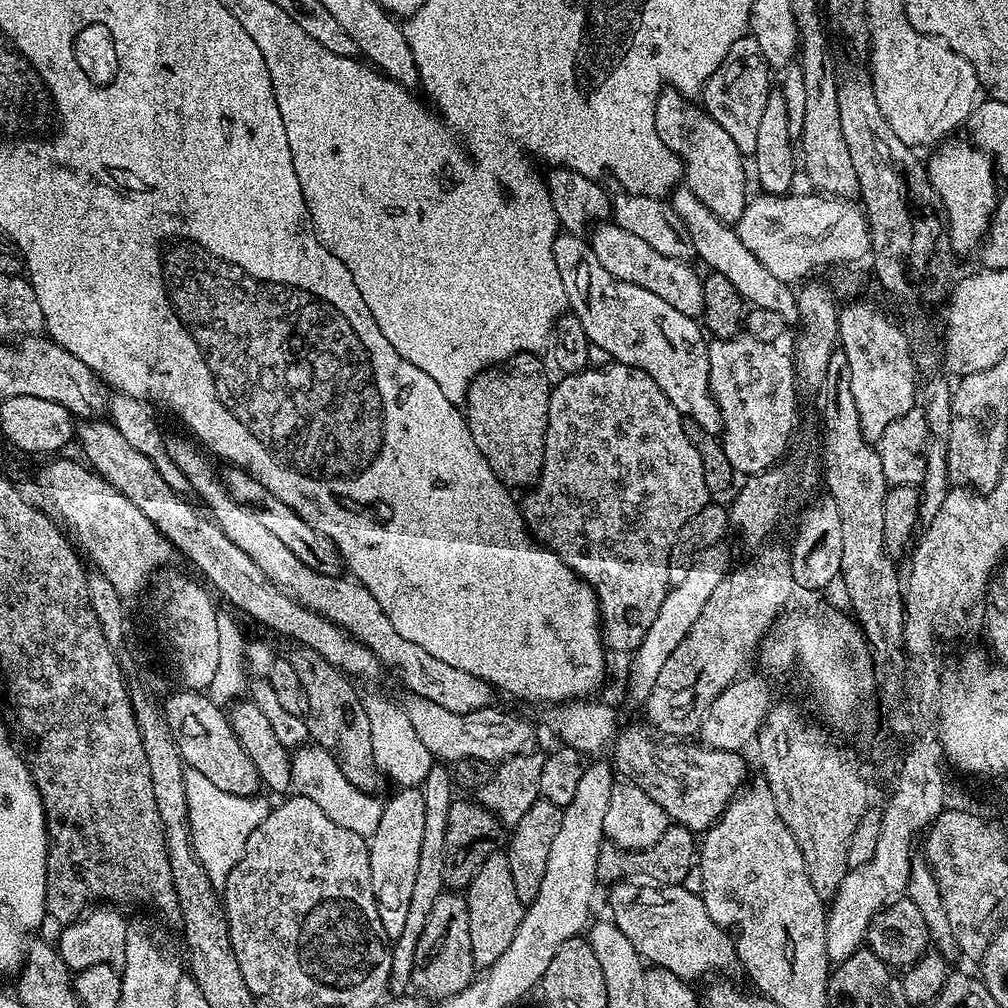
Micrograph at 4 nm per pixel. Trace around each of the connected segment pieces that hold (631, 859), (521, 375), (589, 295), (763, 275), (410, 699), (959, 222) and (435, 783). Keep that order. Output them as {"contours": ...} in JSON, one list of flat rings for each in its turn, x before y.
{"contours":[[[673,823,666,834,652,848,643,848,640,852,632,852,629,848,619,848,614,843,605,842,598,850,598,866,596,878,601,885,611,886,629,878,647,878,658,884,684,884,687,876,694,872,698,860,698,840,688,828]],[[535,353,512,356,500,367,480,372,465,392,465,420,474,446,510,490,526,490,541,476,552,382,537,358]],[[557,236,554,263,558,265,571,315,582,324,590,344,612,356,608,358,615,363,634,366,650,374,681,416,693,420,702,430,719,433,722,425,710,390,709,341,704,340,705,329,693,317,682,314,682,310,674,310,674,306,658,298,658,294,650,294,650,290,642,290,642,286,634,286,634,282,614,278,614,274,594,258,591,243,584,236]],[[680,186,671,193,670,203,672,209,682,218,686,230,690,230,690,242,694,242,694,250,698,260,713,272,722,274,734,282,734,290,752,308,761,308,762,310,774,310,774,314,782,314,785,325,792,326,799,321,798,302,796,301,796,292,793,285,782,282,782,278,774,278,746,246,738,238,735,227,731,223,724,223,706,208,703,202,700,202,695,194,686,186]],[[405,695,402,707,409,716,410,726,417,731,422,745,433,758,440,762,455,762,460,759,484,759,491,762,503,762,533,751,536,744,536,732,524,720,499,712,494,706,476,709,470,713,451,713,431,700]],[[952,138,941,143,933,151,937,152,926,160,928,180,934,186,936,193,940,195,941,202,944,203,944,210,948,217,948,237,952,239,953,253,975,253,984,235,988,233,988,224,996,208,997,173,994,171,994,161,987,152,981,152,971,143,963,144,962,141,956,139]],[[433,763,432,769,419,786,422,802,426,806,426,819,422,829,422,847,418,854,418,871,414,874,414,894,410,894,410,906,406,910,406,926,402,926,402,934,395,937,391,945,392,965,388,975,388,992,404,994,409,991,414,970,415,948,422,936,423,927,430,917,434,902,446,891,444,883,444,863,446,862,446,822,448,811,454,799,453,773,443,763]]]}

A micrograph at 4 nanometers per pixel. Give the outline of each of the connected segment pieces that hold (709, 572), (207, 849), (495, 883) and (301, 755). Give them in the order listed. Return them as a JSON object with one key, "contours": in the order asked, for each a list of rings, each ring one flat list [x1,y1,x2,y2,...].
{"contours":[[[724,546,708,548,696,557,696,561,686,574,686,582,671,585,662,602,662,610,658,610,658,618,654,618,654,623,650,625,650,630,646,630,646,638,636,647,636,651,631,653,632,665,628,668,628,700,636,706,642,706,650,698,650,690,654,690,654,682,658,674,662,671,662,665,666,663,666,658,674,654,678,642,690,634,690,626,694,626,694,621,698,619,698,614,702,614,702,606,710,599,710,594,714,594,722,578,730,571,728,564,728,552]],[[190,767,184,769,184,786,192,850,206,870,212,887,223,889,230,870,236,867,238,858,242,858,242,850,246,850,246,838,250,838,254,826,258,826,258,822,266,818,270,804,267,804,260,794,226,794,224,790,218,790,218,786,214,786,214,782,208,781,200,771]],[[501,850,490,854,486,862,478,869,478,874,469,882,466,889,469,910,470,943,473,947,473,958,485,965,493,964,510,946,514,934,524,917,526,905,520,901,514,891,514,878,510,875,510,862,507,851]],[[317,746,297,749,291,757,291,782,291,789,297,795,306,796,316,802,326,816,333,819,335,825,345,827,346,830,365,838,371,838,378,828,383,808,381,801,350,784,324,749]]]}

